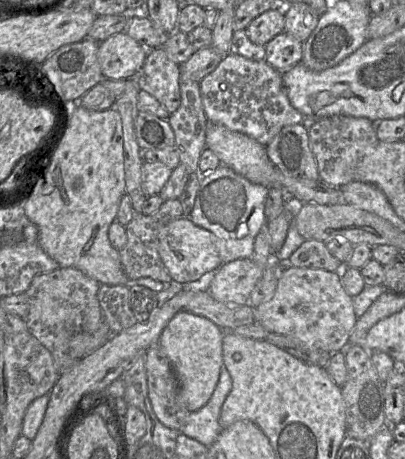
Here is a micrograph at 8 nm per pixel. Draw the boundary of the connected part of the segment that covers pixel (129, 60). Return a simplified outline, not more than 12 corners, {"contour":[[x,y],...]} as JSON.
{"contour":[[120,32],[99,43],[104,78],[140,73],[147,52]]}

